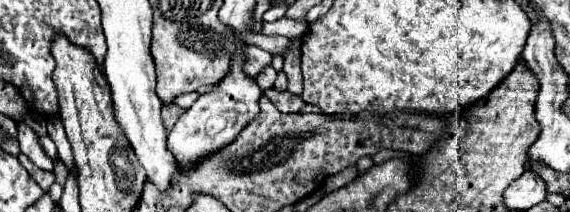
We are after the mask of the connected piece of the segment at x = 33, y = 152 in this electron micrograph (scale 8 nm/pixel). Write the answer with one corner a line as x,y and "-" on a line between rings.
18,127
20,151
42,171
54,171
54,163
48,159
44,149
38,143
38,135
30,127

